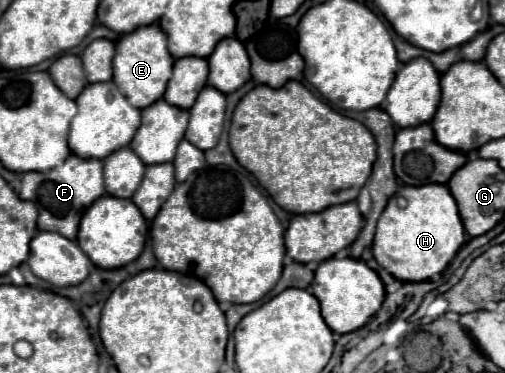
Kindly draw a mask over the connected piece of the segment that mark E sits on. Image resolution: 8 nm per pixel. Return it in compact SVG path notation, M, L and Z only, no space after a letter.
M143 25L131 33L119 37L115 45L113 57L113 81L119 85L119 91L131 101L135 107L147 107L163 97L163 89L171 79L171 65L173 57L167 49L167 35L159 25Z

